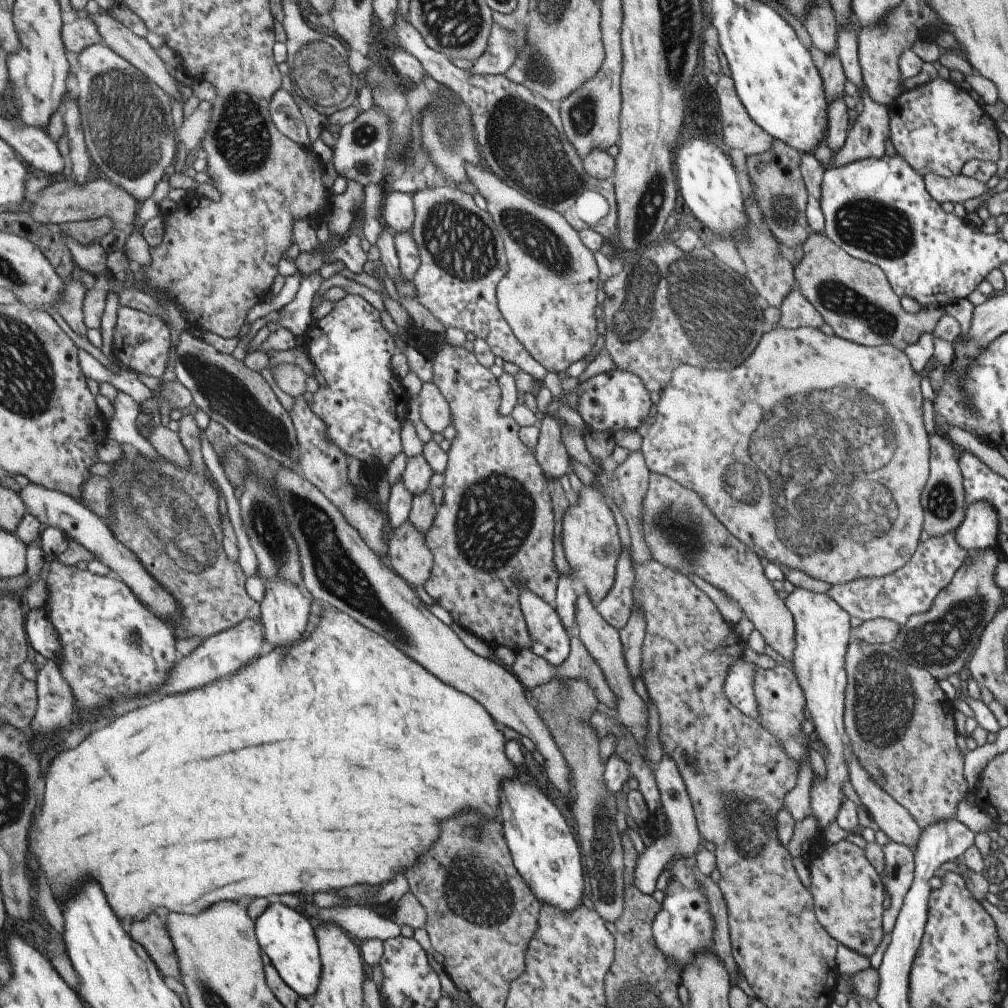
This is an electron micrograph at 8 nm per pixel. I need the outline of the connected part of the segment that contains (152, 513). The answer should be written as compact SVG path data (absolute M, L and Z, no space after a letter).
M184 412L178 420L177 436L185 447L190 458L190 470L184 471L171 464L166 459L155 461L143 457L135 448L123 445L123 458L114 464L111 478L92 476L84 483L82 489L82 504L107 522L107 493L111 492L111 502L115 513L116 524L113 526L113 535L128 549L135 553L146 571L165 589L180 606L180 616L171 627L175 638L199 636L201 638L230 629L243 619L259 622L260 603L253 601L243 588L246 576L243 575L237 562L232 563L222 549L222 528L220 515L217 511L217 491L205 478L205 465L201 458L199 436L201 431L193 415Z

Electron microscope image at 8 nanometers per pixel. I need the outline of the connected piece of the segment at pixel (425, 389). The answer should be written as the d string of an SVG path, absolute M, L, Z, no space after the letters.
M427 381L414 394L419 403L421 422L431 433L443 432L451 424L450 410L439 389L431 381Z

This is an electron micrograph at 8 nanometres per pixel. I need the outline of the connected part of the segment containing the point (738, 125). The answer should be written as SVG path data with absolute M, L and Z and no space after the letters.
M720 72L717 75L714 91L721 112L722 142L730 149L741 150L746 156L765 152L771 146L772 136L749 118L735 92L732 78Z

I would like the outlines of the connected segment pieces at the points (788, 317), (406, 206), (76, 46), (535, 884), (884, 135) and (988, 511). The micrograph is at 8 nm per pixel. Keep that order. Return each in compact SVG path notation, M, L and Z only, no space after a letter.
M793 288L778 308L780 312L778 326L795 330L799 327L821 328L825 323L822 316L807 302L807 299Z
M389 190L381 210L383 210L383 215L380 216L380 221L392 234L403 231L409 232L414 217L412 196Z
M85 11L75 17L69 17L63 23L62 37L69 52L79 54L83 49L95 43L102 43L94 20Z
M515 739L508 740L504 744L504 753L508 761L511 761L520 772L517 777L502 782L498 804L500 823L503 826L503 834L505 834L505 844L513 866L541 905L552 906L553 909L559 909L561 913L571 913L581 905L581 896L583 896L583 870L581 870L581 858L577 844L569 833L569 827L563 816L547 796L535 787L531 777L527 774L525 766L523 766L521 748Z
M865 85L860 88L863 110L855 120L851 130L847 131L843 146L831 155L831 166L840 167L866 158L883 156L883 142L888 139L889 115L885 105L875 102L869 95Z
M976 500L966 506L963 520L955 528L955 540L962 549L994 548L998 533L998 516L986 500Z

